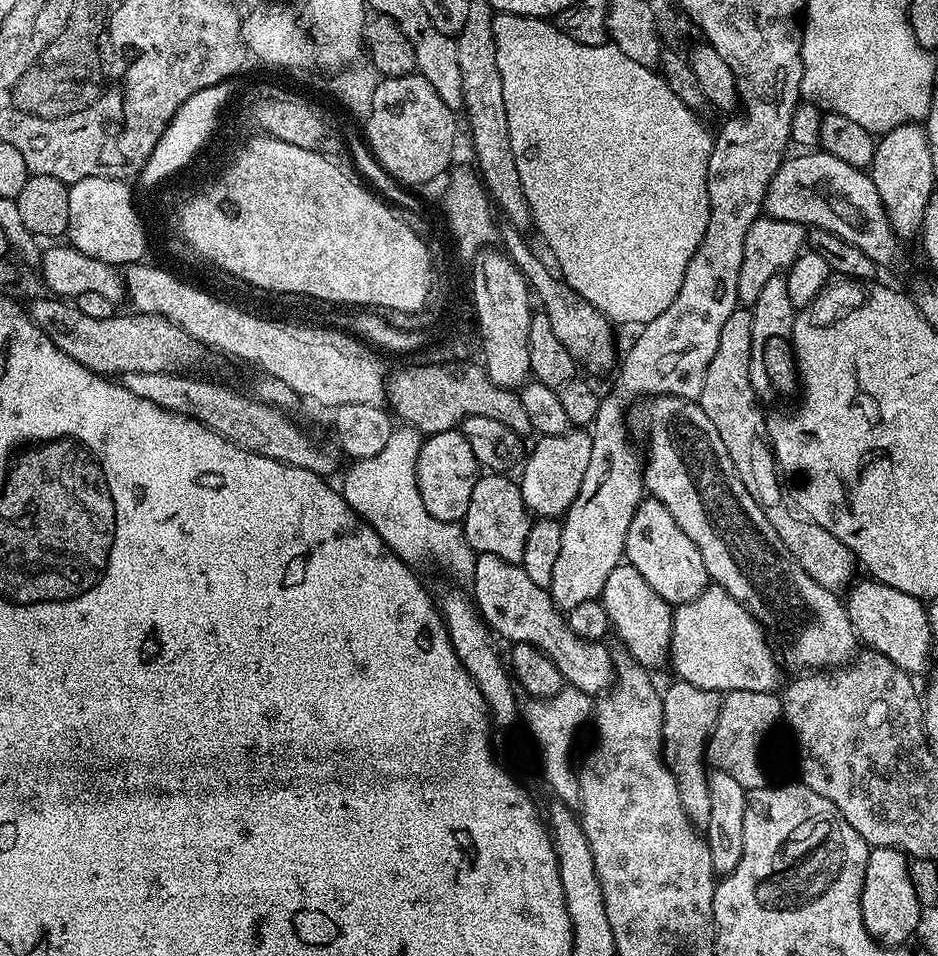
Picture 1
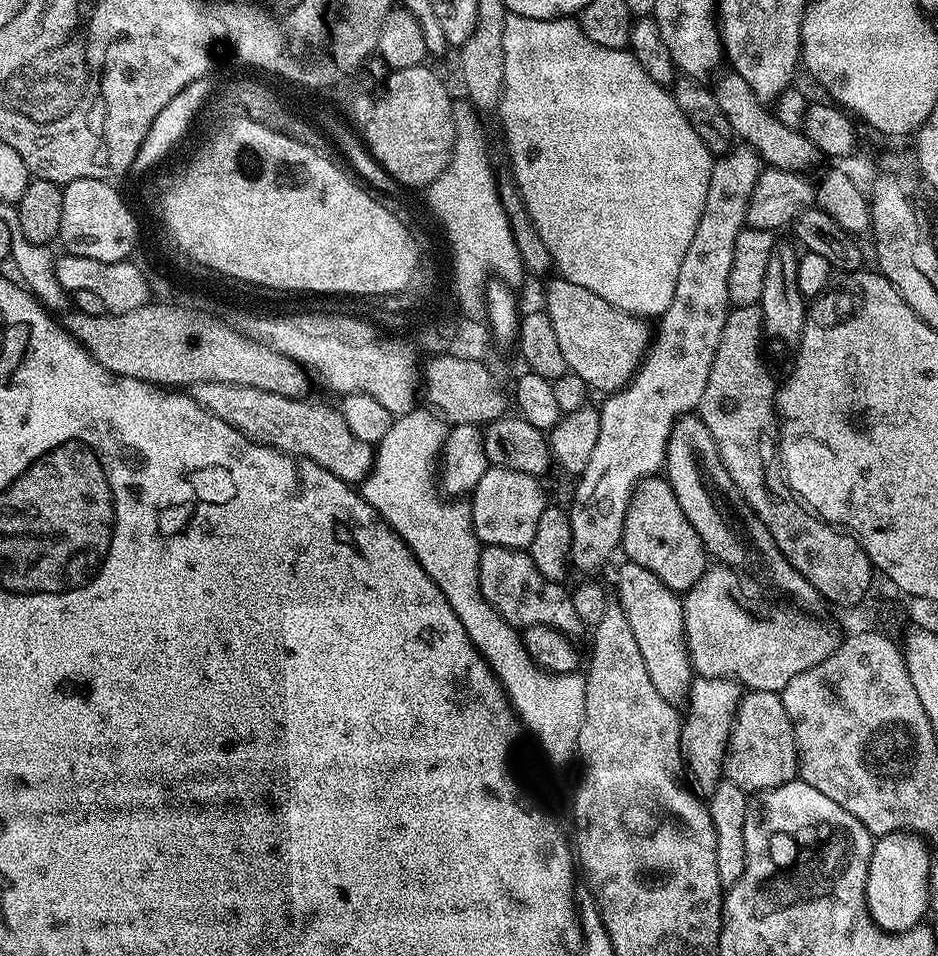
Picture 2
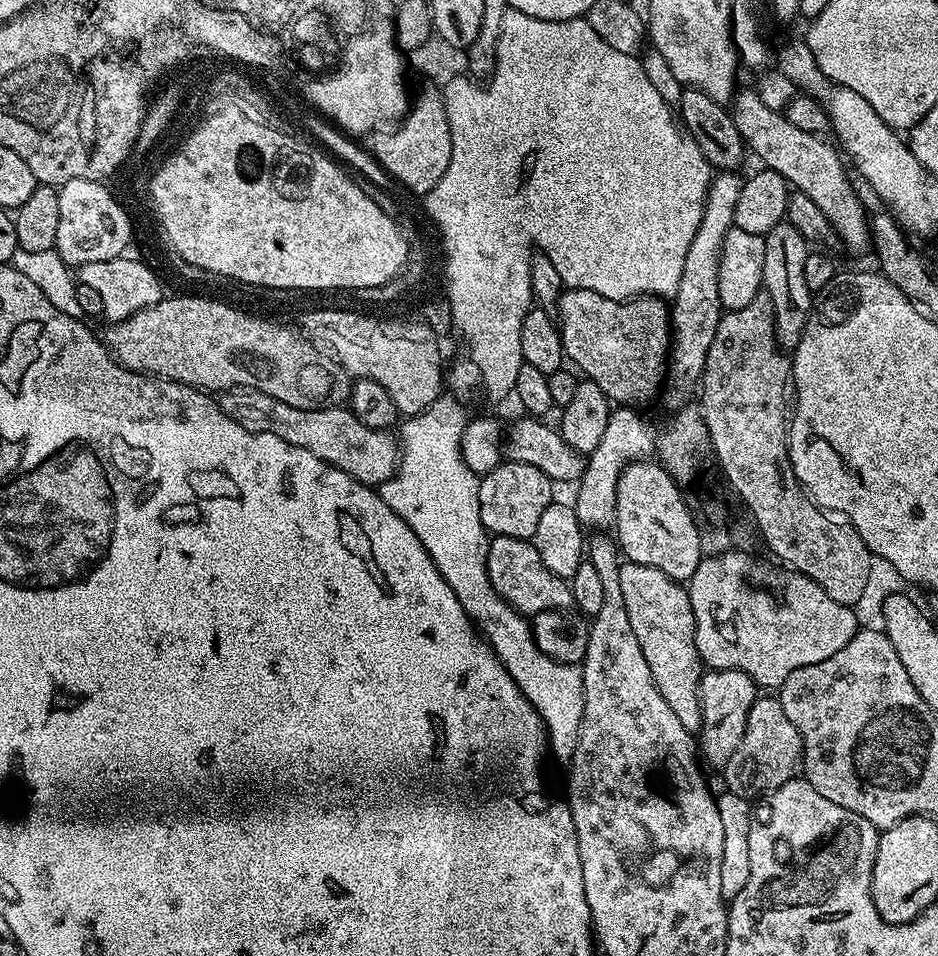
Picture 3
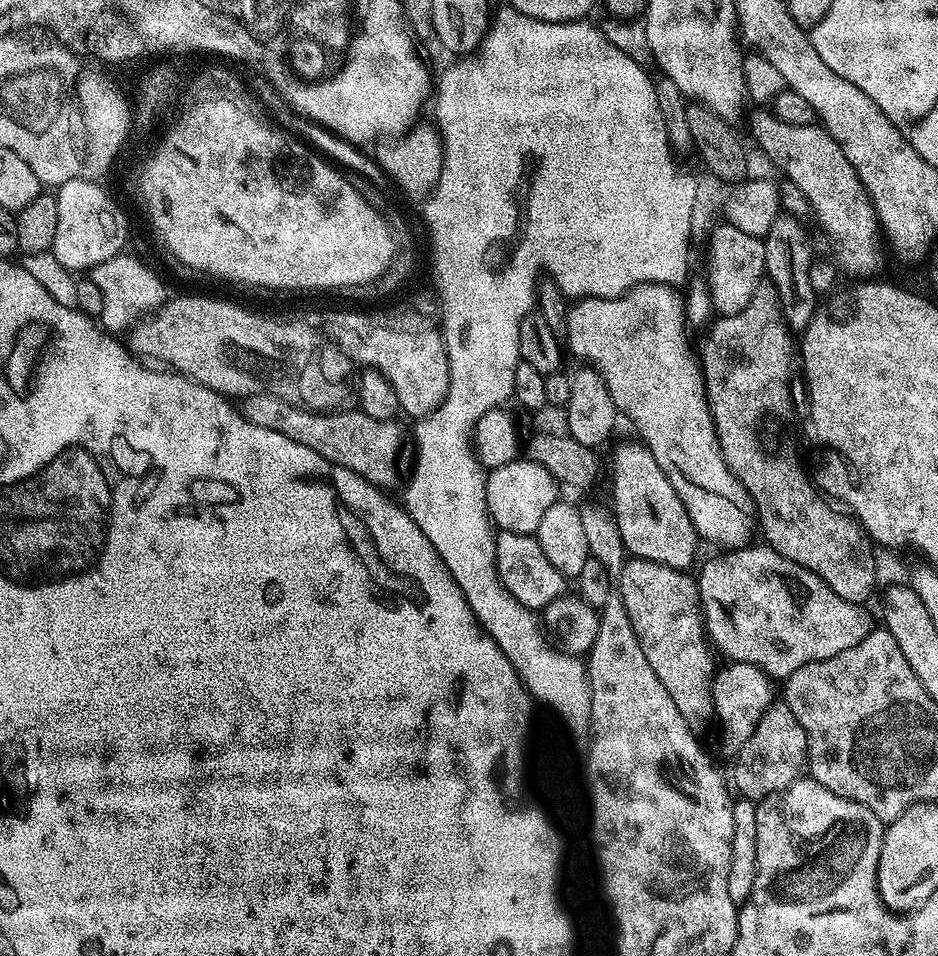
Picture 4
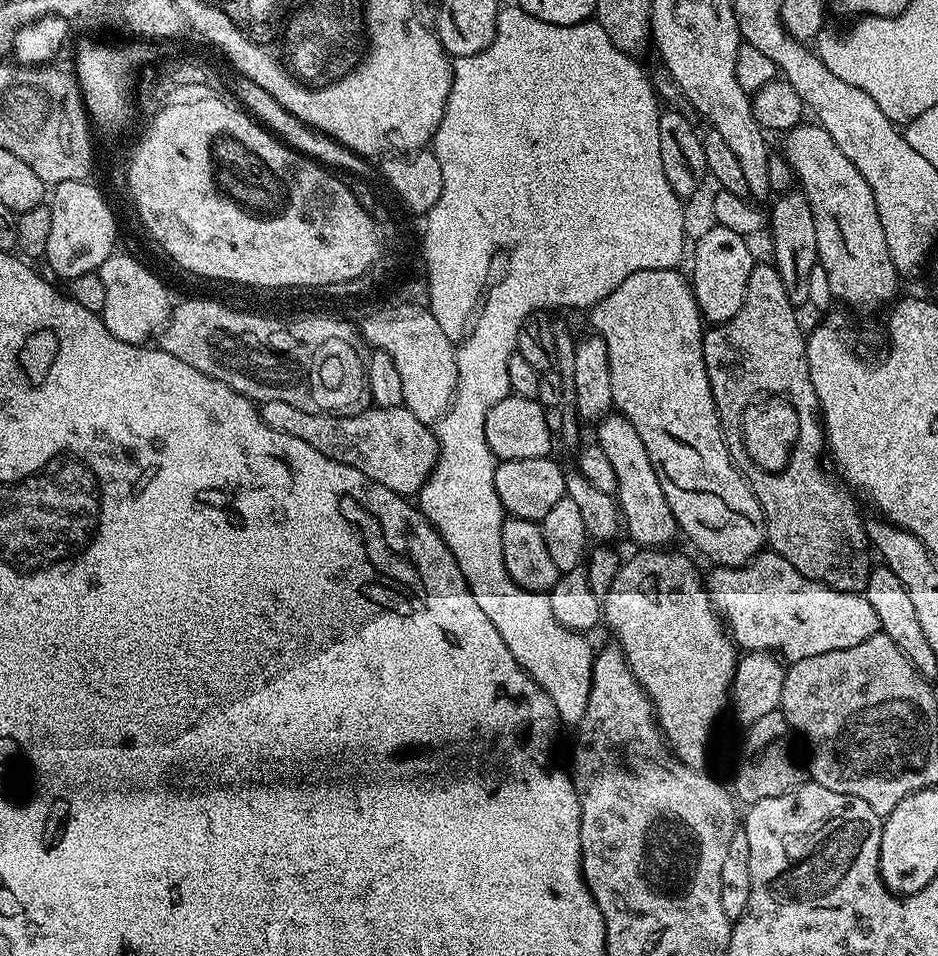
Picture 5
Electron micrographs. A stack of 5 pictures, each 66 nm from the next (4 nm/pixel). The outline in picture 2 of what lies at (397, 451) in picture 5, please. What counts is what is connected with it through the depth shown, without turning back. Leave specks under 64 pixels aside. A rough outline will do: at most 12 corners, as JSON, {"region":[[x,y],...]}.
{"region":[[226,382],[191,385],[253,444],[359,485],[373,445],[339,407]]}

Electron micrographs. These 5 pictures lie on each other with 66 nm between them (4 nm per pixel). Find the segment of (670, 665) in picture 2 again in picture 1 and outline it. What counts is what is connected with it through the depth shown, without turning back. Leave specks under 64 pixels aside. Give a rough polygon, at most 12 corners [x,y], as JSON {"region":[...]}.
{"region":[[622,562],[602,603],[623,651],[665,667],[673,605]]}

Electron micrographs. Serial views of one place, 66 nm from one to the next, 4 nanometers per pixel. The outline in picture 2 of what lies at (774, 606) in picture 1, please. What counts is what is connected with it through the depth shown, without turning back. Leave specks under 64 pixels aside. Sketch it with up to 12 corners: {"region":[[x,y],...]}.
{"region":[[699,415],[672,425],[663,471],[713,561],[801,609],[786,562]]}

